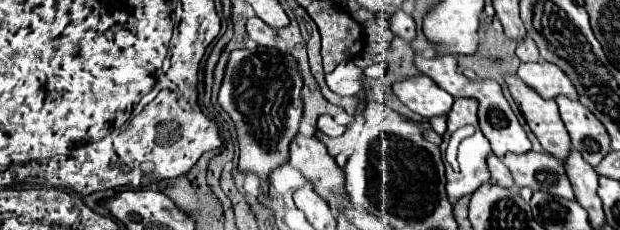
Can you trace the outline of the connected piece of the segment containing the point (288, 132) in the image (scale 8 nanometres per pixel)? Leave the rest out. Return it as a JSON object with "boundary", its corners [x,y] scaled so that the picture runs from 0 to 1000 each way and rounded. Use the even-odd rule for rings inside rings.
{"boundary":[[[411,204],[376,222],[366,274],[363,343],[353,396],[353,457],[373,500],[385,596],[385,735],[411,743],[421,770],[421,822],[431,830],[431,770],[466,683],[466,622],[479,587],[489,500],[485,448],[489,343],[479,265],[450,213]]]}

